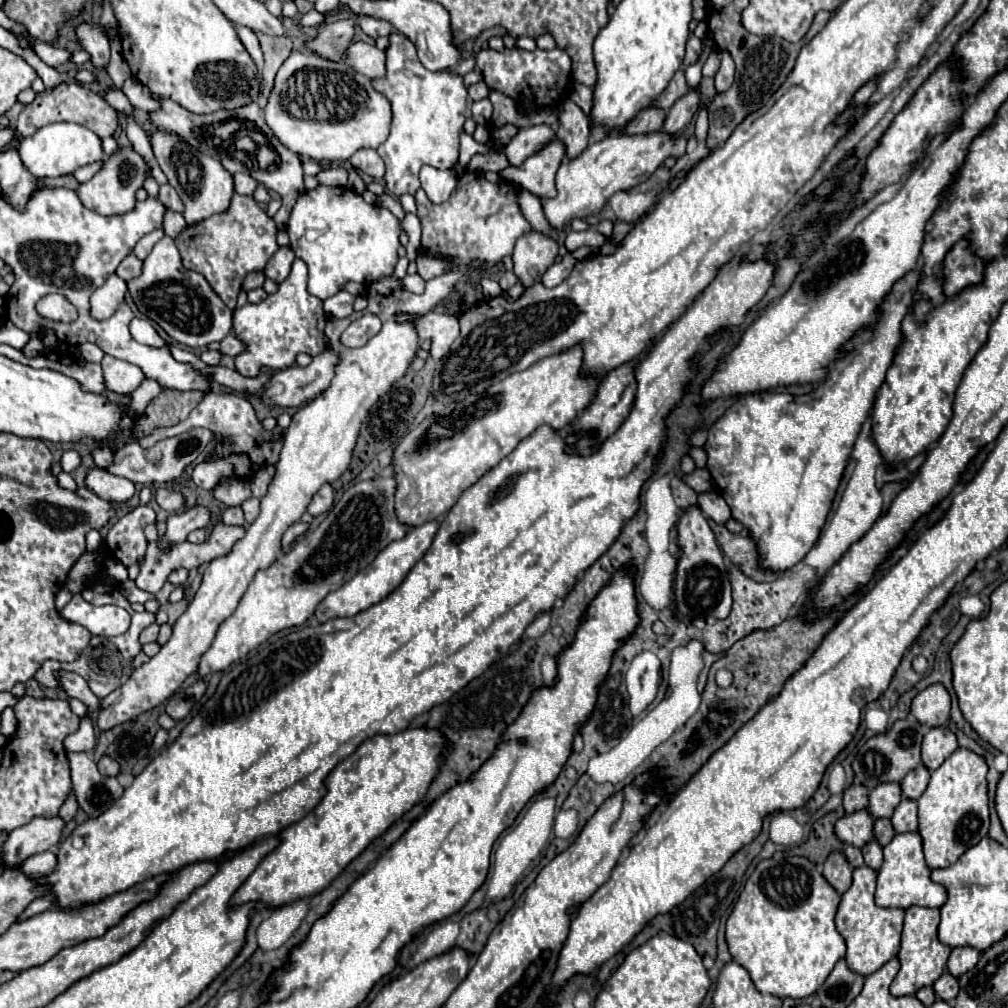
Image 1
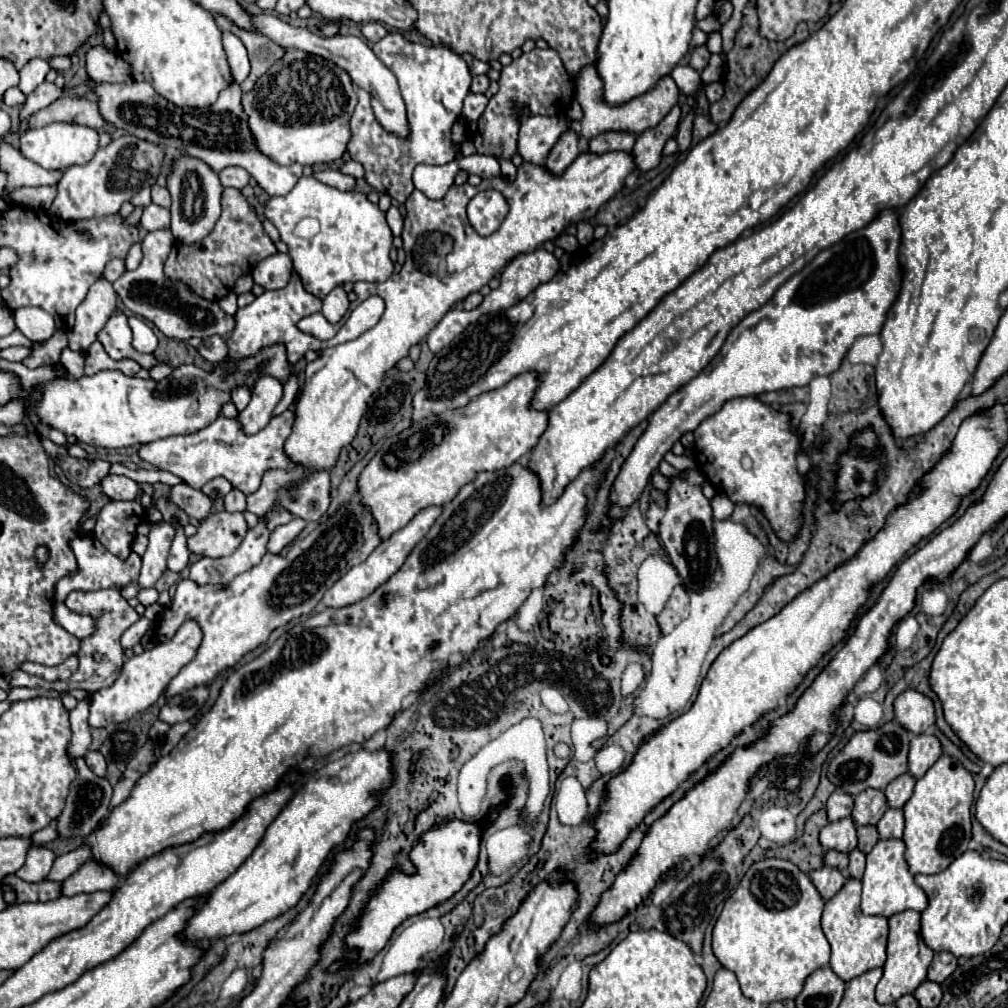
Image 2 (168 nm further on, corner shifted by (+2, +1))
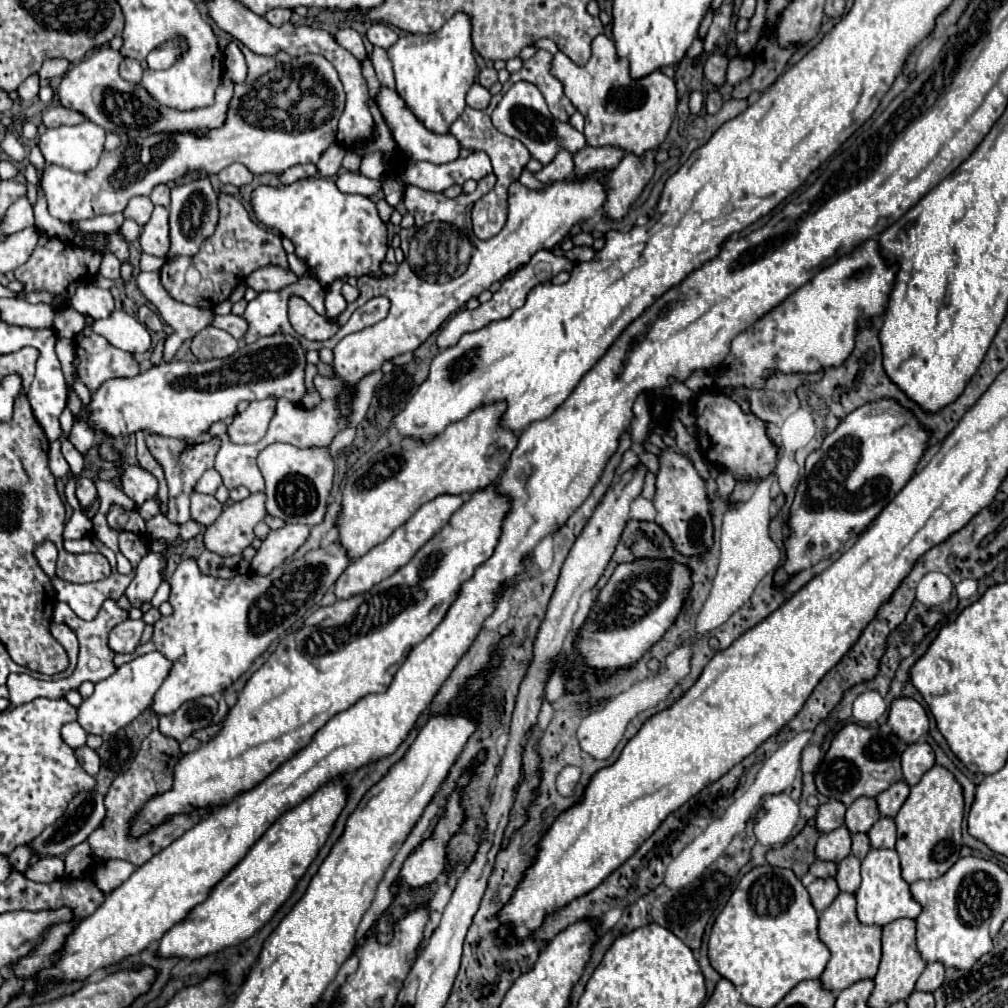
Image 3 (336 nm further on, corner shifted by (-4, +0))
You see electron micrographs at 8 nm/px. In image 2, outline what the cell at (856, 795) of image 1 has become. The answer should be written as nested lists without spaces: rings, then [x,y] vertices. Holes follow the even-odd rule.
[[[834,791],[826,801],[826,815],[828,821],[838,821],[850,817],[852,813],[852,797],[844,795],[844,791]]]

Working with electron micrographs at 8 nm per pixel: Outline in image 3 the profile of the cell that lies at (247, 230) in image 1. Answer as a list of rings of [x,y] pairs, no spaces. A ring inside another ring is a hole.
[[[222,192],[218,196],[218,206],[220,206],[220,220],[218,220],[216,232],[204,240],[200,252],[196,256],[178,256],[174,260],[168,260],[160,268],[162,286],[174,300],[196,308],[208,308],[208,310],[228,300],[232,290],[238,284],[242,284],[246,276],[250,276],[254,270],[268,266],[270,262],[284,268],[288,266],[280,234],[268,232],[266,228],[252,222],[250,214],[240,204],[240,200],[236,200],[230,194]],[[192,270],[198,274],[196,280],[188,278]]]

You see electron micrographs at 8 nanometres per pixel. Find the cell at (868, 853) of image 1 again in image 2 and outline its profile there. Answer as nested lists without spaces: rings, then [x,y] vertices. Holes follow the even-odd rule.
[[[850,851],[848,853],[848,873],[852,879],[862,879],[864,875],[864,853],[862,851]]]

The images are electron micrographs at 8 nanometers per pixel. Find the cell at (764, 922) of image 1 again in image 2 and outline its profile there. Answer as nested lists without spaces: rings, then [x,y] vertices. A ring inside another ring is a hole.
[[[758,861],[724,903],[712,931],[712,951],[722,967],[736,973],[748,999],[758,1003],[794,999],[804,979],[830,961],[830,945],[820,927],[822,909],[824,899],[794,863]]]

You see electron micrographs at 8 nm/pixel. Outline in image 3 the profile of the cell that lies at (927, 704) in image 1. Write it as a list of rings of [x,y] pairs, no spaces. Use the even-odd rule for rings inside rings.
[[[896,698],[890,706],[888,724],[906,744],[918,742],[930,730],[930,718],[914,698]]]

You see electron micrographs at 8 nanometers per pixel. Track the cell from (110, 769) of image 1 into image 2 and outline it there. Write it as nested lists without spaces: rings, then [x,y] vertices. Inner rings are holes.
[[[88,751],[88,753],[84,755],[84,761],[86,761],[86,765],[88,765],[98,777],[104,777],[104,775],[106,775],[106,759],[102,757],[102,753],[98,753],[98,751]]]

